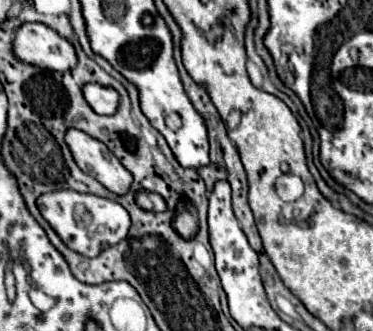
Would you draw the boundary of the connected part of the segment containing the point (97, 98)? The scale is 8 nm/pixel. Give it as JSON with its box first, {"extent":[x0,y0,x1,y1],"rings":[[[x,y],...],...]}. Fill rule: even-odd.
{"extent":[84,83,120,115],"rings":[[[88,83],[84,87],[84,97],[88,105],[100,115],[114,115],[120,105],[120,93],[112,87],[104,87],[100,83]]]}

